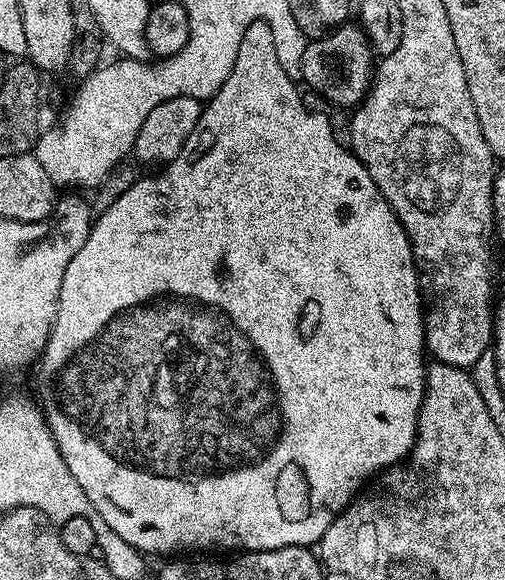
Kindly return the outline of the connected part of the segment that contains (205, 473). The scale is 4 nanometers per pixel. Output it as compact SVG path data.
M256 21L256 22L255 22L255 23L251 23L251 27L247 27L247 31L243 31L243 39L242 39L242 40L241 40L241 42L240 42L240 43L239 43L239 55L235 55L235 67L231 67L231 75L227 75L227 83L223 83L223 87L219 87L219 91L218 91L218 92L217 92L217 94L216 94L216 95L215 95L215 96L214 96L214 97L211 97L211 98L209 98L209 100L208 100L208 102L207 102L207 104L206 104L206 105L205 105L205 106L204 106L204 108L202 108L202 111L201 111L201 118L200 118L200 119L199 119L199 123L195 123L195 131L191 131L191 135L187 135L187 143L183 143L183 147L182 147L182 148L181 148L181 150L180 150L180 151L179 151L179 155L175 155L175 159L174 159L174 160L173 160L173 161L171 161L171 162L169 162L169 164L168 164L168 165L166 165L166 166L164 166L164 168L162 168L162 169L161 169L161 170L160 170L160 171L157 171L157 172L154 172L154 173L157 173L157 174L155 174L155 175L154 175L154 177L145 177L145 178L143 178L143 176L142 176L142 177L141 177L141 178L140 178L140 179L137 179L137 180L136 180L136 181L135 181L135 182L134 182L134 184L133 184L133 185L132 185L132 186L131 186L131 188L130 188L130 189L129 189L129 190L127 190L127 191L125 191L125 192L124 192L124 193L123 193L123 195L120 195L120 196L119 196L119 199L117 199L117 200L115 200L115 203L113 203L113 204L111 204L111 207L109 207L109 208L108 208L108 209L107 209L107 211L103 211L103 212L102 212L102 213L99 213L99 214L96 214L96 217L95 217L95 220L94 220L94 221L93 221L93 222L92 222L92 224L90 224L90 226L89 226L89 234L88 234L88 235L87 235L87 239L86 239L86 240L85 240L85 242L84 242L84 243L83 243L83 247L79 247L79 251L75 251L75 259L71 259L71 263L67 263L67 271L66 271L66 272L65 272L65 274L64 274L64 275L63 275L63 287L59 287L59 299L58 299L58 300L57 300L57 314L56 314L56 315L55 315L55 319L54 319L54 320L53 320L53 330L52 330L52 331L51 331L51 332L49 332L49 338L48 338L48 339L47 339L47 343L46 343L46 344L45 344L45 349L44 349L44 350L43 350L43 351L42 351L42 353L41 353L41 356L40 356L40 358L39 358L39 360L38 360L38 361L37 361L37 362L36 362L36 365L35 365L35 370L36 370L36 369L37 369L37 394L35 394L35 397L36 397L36 400L37 400L37 401L38 401L38 402L39 402L39 404L40 404L40 406L41 406L41 412L42 412L42 413L44 413L44 415L45 415L45 422L46 422L46 423L48 423L48 424L49 424L49 430L50 430L50 431L51 431L51 435L52 435L52 436L53 436L53 438L54 438L54 439L55 439L55 441L56 441L56 443L57 443L57 446L58 446L58 447L59 447L59 451L60 451L60 452L61 452L61 454L62 454L62 455L63 455L63 459L64 459L64 460L65 460L65 462L66 462L66 463L67 463L67 467L68 467L68 468L69 468L69 470L70 470L70 471L71 471L71 475L75 475L75 479L76 479L76 480L77 480L77 482L78 482L78 483L79 483L79 487L83 487L83 491L84 491L84 492L85 492L85 494L86 494L86 495L87 495L87 499L88 499L88 500L89 500L89 502L90 502L90 503L91 503L91 504L93 504L93 512L95 512L95 513L98 513L98 514L99 514L99 515L100 515L100 517L101 517L101 518L102 518L102 519L103 519L103 523L107 523L107 527L111 527L111 531L115 531L115 535L119 535L119 539L127 539L127 543L131 543L131 547L135 547L135 548L136 548L136 549L138 549L138 550L139 550L139 551L140 551L140 552L141 552L141 554L143 554L143 555L150 555L150 554L149 554L149 553L169 553L169 554L165 554L165 555L177 555L177 554L180 554L180 553L177 553L177 552L179 552L179 551L180 551L180 549L233 549L233 550L229 550L229 551L252 551L252 550L254 550L254 549L278 549L278 548L279 548L279 547L291 547L291 546L292 546L292 545L303 545L303 546L306 546L306 547L313 547L313 546L316 546L316 545L317 545L317 544L318 544L318 542L320 542L320 539L321 539L321 536L322 536L322 535L324 535L324 534L325 534L325 532L326 532L326 531L327 531L327 527L331 527L331 523L332 523L332 522L333 522L333 521L334 521L334 520L335 520L335 519L336 519L336 518L337 518L337 514L338 514L338 513L340 513L340 512L341 512L341 510L342 510L342 509L344 509L344 508L345 508L345 506L346 506L346 505L348 505L348 504L349 504L349 502L350 502L350 501L352 501L352 500L353 500L353 498L354 498L354 497L356 497L356 496L358 496L358 494L360 494L360 493L361 493L361 492L362 492L362 489L363 489L363 486L364 486L364 485L365 485L365 484L366 484L366 482L368 482L368 481L369 481L369 480L370 480L370 479L373 479L373 478L376 478L376 476L377 476L377 474L378 474L378 473L380 473L380 472L381 472L381 470L383 470L383 469L387 469L387 468L389 468L389 466L391 466L391 465L395 465L395 464L397 464L397 462L398 462L398 461L403 461L403 460L405 460L405 458L406 458L406 457L408 457L408 455L409 455L409 452L411 452L411 450L412 450L412 449L413 449L413 444L414 444L414 443L415 443L415 439L416 439L416 438L417 438L417 420L418 420L418 419L419 419L419 411L420 411L420 410L421 410L421 404L422 404L422 403L423 403L423 399L424 399L424 398L425 398L425 371L426 371L426 368L427 368L427 350L426 350L426 348L425 348L425 318L424 318L424 316L423 316L423 306L422 306L422 303L421 303L421 288L420 288L420 287L418 287L418 286L417 286L417 268L416 268L416 267L415 267L415 263L414 263L414 262L413 262L413 252L412 252L412 251L411 251L411 243L410 243L410 242L409 242L409 240L408 240L408 239L407 239L407 231L406 231L406 230L405 230L405 229L404 229L404 228L403 228L403 226L401 226L401 224L400 224L400 223L399 223L399 219L398 219L398 218L397 218L397 216L396 216L396 215L395 215L395 211L394 211L394 210L393 210L393 208L392 208L392 207L390 207L390 206L389 206L389 204L388 204L388 203L387 203L387 199L383 199L383 195L382 195L382 194L381 194L381 192L380 192L380 191L379 191L379 187L375 187L375 179L371 179L371 175L367 175L367 167L363 167L363 163L362 163L362 162L361 162L361 161L360 161L360 159L359 159L359 158L357 158L357 157L356 157L356 156L355 156L355 154L354 154L354 153L353 153L353 152L351 152L351 151L350 151L350 150L349 150L349 149L348 149L348 148L346 148L346 146L344 146L344 145L341 145L341 144L339 144L339 142L338 142L338 141L337 141L337 140L336 140L336 139L335 139L335 135L334 135L334 134L333 134L333 127L332 127L332 124L331 124L331 121L330 121L330 118L329 118L329 117L328 117L328 116L327 116L327 117L326 117L326 118L325 118L325 117L324 117L324 115L323 115L323 114L321 114L321 113L312 113L312 111L311 111L311 110L309 110L309 109L308 109L308 107L307 107L307 106L305 106L305 101L304 101L304 99L303 99L303 98L301 98L301 93L300 93L300 91L299 91L299 90L297 90L297 85L298 85L298 82L297 82L297 81L296 81L296 80L294 80L294 78L291 78L291 77L289 77L289 76L288 76L288 75L287 75L287 71L283 71L283 67L282 67L282 66L281 66L281 64L280 64L280 63L279 63L279 59L278 59L278 58L277 58L277 52L276 52L276 51L275 51L275 35L274 35L274 34L273 34L273 32L272 32L272 31L271 31L271 27L270 27L270 26L269 26L269 25L268 25L268 23L267 23L267 22L266 22L266 21Z

